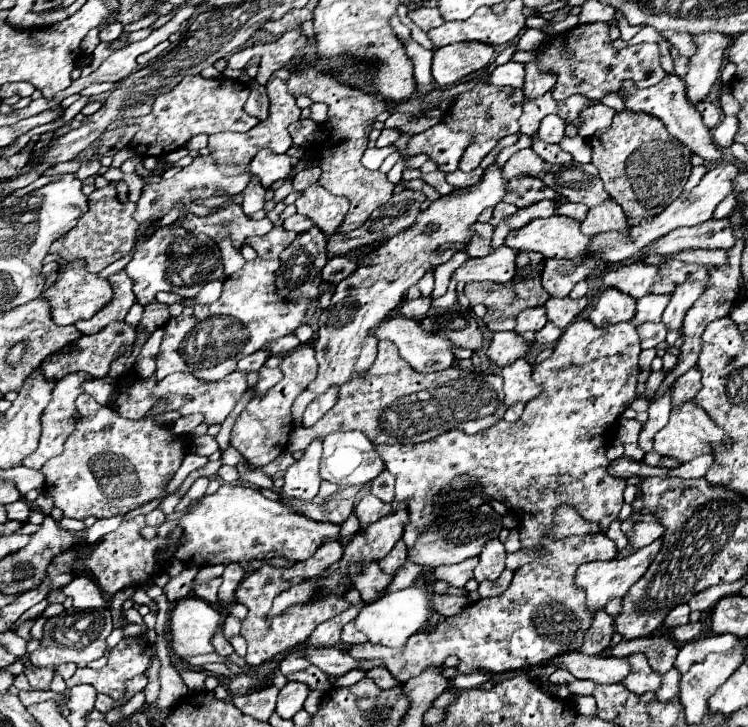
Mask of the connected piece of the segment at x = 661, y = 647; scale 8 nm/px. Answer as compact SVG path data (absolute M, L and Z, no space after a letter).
M648 636L648 638L638 638L638 640L622 640L618 646L610 650L610 656L614 658L624 658L632 652L642 652L648 656L650 668L658 674L668 672L674 666L674 660L678 656L678 646L674 640L664 638L664 636Z

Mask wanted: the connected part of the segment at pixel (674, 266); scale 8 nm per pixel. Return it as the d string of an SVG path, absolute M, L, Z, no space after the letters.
M666 262L660 266L660 282L652 286L654 294L672 294L674 288L682 282L704 282L706 286L710 286L710 276L708 276L708 266L702 264L684 264L684 262Z

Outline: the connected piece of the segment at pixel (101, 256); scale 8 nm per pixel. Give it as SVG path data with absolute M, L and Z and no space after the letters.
M106 186L94 190L90 194L90 210L82 216L82 220L66 234L53 242L50 254L58 254L62 260L84 260L86 268L92 272L100 272L114 260L126 256L134 246L134 234L138 230L138 222L132 218L136 204L134 202L120 202L116 196L114 186Z

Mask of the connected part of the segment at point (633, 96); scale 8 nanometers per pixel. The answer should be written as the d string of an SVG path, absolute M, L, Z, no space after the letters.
M666 74L662 78L662 82L658 82L652 88L644 88L644 90L638 90L630 80L626 80L622 84L620 94L624 94L624 98L626 98L626 108L638 110L638 112L646 112L646 114L654 114L656 118L660 118L666 124L668 132L674 134L674 138L678 138L682 144L686 144L694 154L702 156L706 162L714 164L714 162L722 162L724 160L724 154L714 144L714 140L710 136L710 130L702 124L702 116L696 112L696 108L690 102L686 102L684 80L678 78L676 74Z

